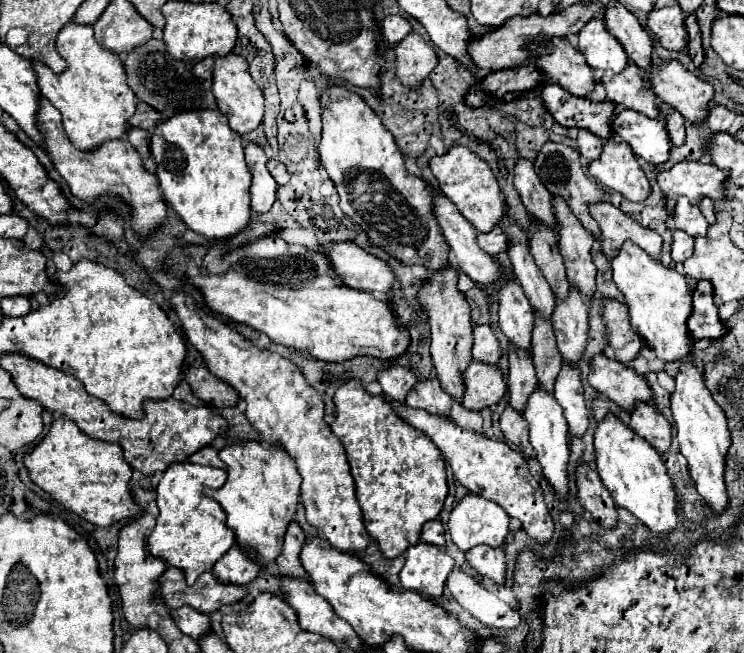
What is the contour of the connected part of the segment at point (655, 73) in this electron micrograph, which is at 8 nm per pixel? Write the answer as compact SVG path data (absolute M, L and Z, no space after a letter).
M678 60L656 64L650 70L650 84L656 96L674 106L688 122L702 124L714 98L714 84L686 70Z

